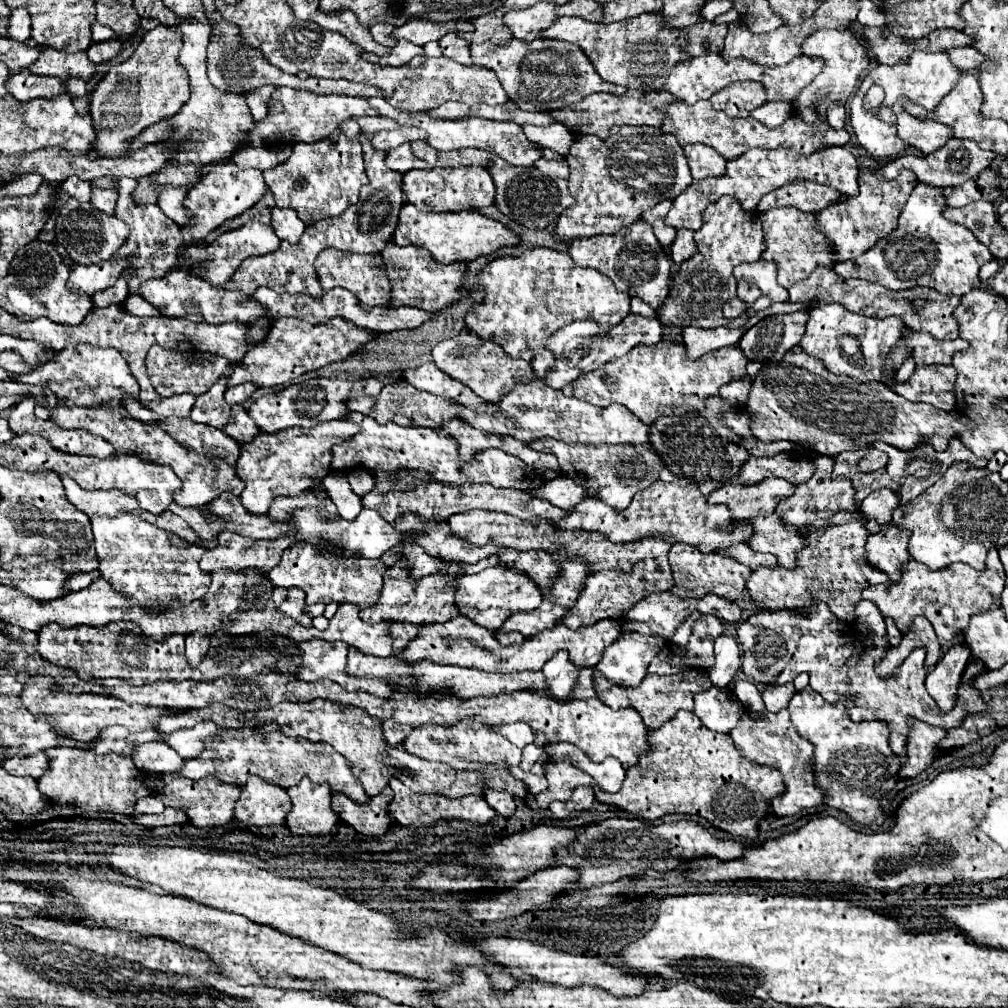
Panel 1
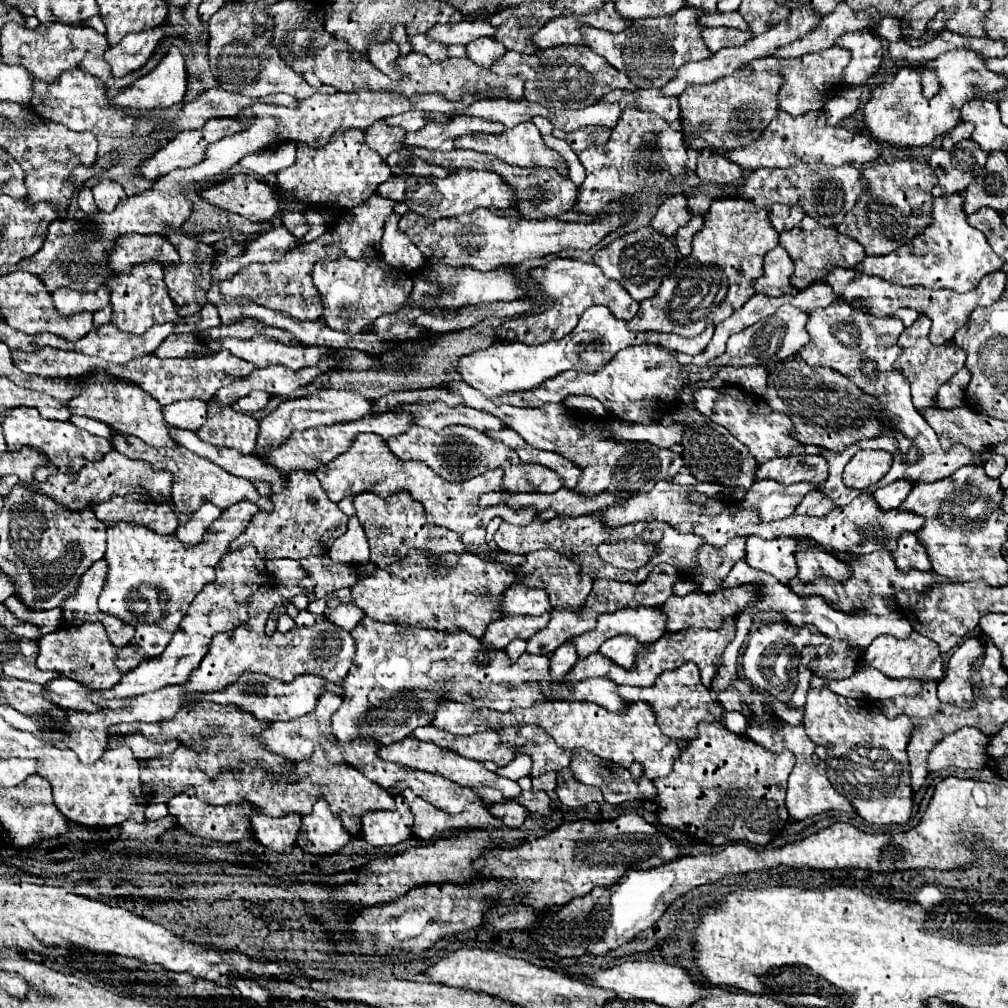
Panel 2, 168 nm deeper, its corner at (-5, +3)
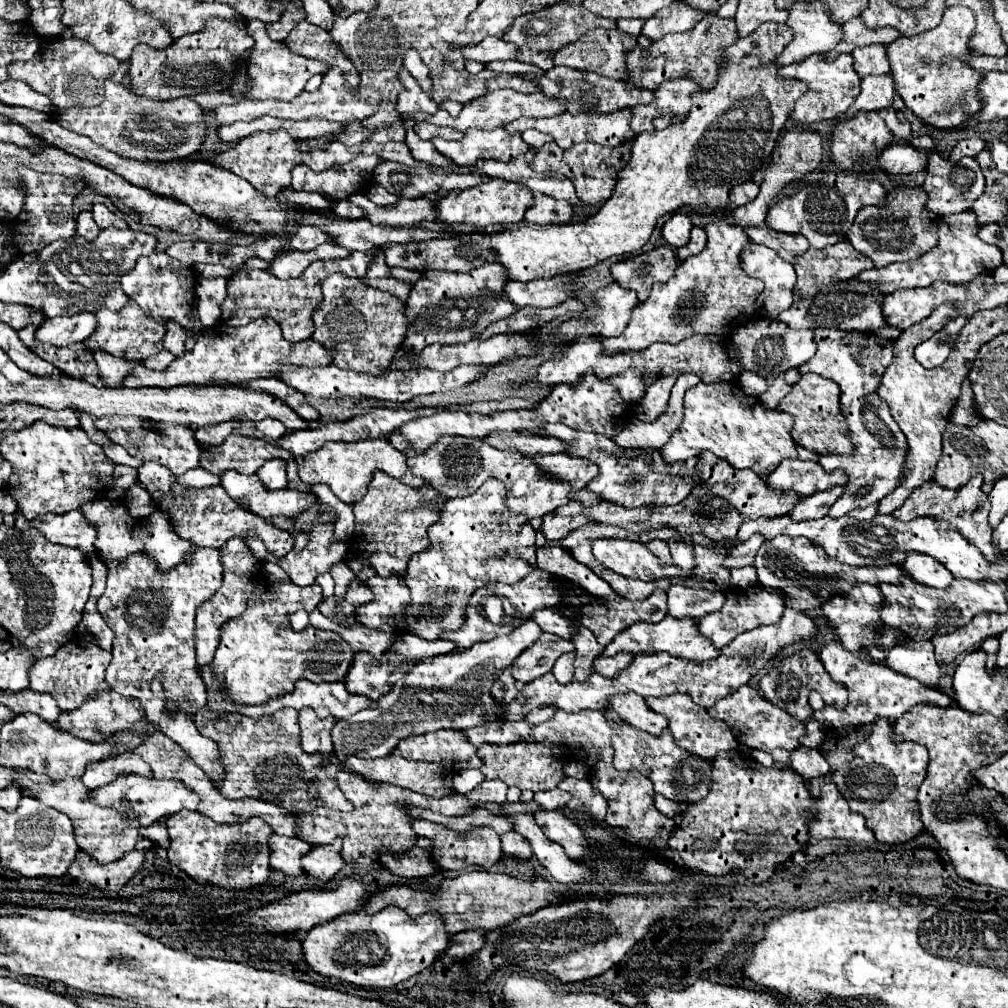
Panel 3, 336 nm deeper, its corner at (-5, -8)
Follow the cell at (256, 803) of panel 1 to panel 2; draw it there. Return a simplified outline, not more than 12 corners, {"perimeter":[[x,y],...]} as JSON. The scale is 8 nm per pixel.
{"perimeter":[[254,808],[250,824],[258,842],[276,852],[296,844],[300,818],[272,818]]}

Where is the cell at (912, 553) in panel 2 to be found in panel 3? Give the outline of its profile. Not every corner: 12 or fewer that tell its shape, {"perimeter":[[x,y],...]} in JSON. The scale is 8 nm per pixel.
{"perimeter":[[910,553],[902,567],[922,585],[948,587],[954,579],[942,563]]}

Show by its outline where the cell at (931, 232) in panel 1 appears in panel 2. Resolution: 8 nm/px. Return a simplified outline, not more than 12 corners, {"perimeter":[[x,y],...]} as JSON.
{"perimeter":[[962,196],[932,200],[932,224],[854,270],[898,286],[968,292],[1000,270]]}

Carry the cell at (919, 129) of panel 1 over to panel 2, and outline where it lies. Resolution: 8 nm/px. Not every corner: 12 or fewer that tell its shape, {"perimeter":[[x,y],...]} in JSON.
{"perimeter":[[958,122],[952,132],[944,138],[950,148],[960,140],[972,136],[972,124],[970,122]]}

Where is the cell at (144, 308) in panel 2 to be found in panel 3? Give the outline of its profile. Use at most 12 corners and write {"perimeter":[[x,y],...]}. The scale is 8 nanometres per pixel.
{"perimeter":[[134,301],[98,309],[88,351],[144,361],[162,351],[166,323]]}

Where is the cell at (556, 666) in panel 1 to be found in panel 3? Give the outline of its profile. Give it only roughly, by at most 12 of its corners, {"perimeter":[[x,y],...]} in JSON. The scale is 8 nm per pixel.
{"perimeter":[[574,653],[560,655],[552,673],[560,683],[574,679]]}

